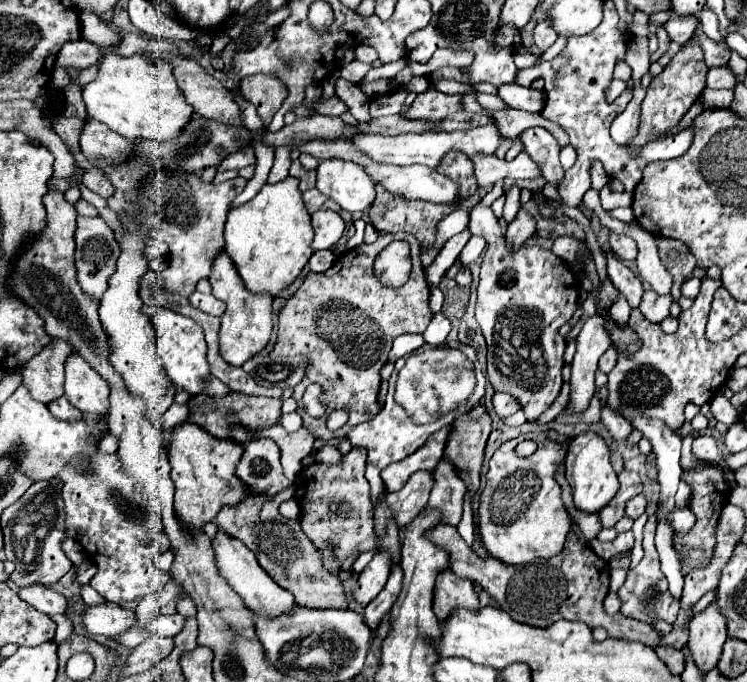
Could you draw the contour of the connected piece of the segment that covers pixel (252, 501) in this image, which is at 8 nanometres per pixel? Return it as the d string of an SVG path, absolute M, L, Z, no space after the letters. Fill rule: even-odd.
M282 494L276 498L256 498L248 496L236 506L220 510L216 516L216 526L220 532L238 538L244 542L258 558L258 564L286 590L290 590L296 598L296 604L304 608L348 608L348 600L338 576L328 574L322 566L322 556L302 532L298 518L286 520L278 514L278 502L282 502Z

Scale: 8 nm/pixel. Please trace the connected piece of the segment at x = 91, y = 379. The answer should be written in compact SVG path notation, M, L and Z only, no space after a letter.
M76 352L66 360L64 396L84 416L108 416L108 384Z

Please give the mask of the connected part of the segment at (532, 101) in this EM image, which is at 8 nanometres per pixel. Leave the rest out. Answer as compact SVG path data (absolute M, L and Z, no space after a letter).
M508 84L508 86L500 86L496 96L508 108L518 108L518 110L526 110L526 112L540 112L544 108L544 90Z

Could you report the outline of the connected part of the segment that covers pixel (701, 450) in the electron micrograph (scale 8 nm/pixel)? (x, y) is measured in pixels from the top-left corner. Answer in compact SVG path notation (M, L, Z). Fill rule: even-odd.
M704 434L704 436L696 436L694 446L692 446L692 452L694 452L694 456L700 458L700 460L714 462L714 464L718 464L720 468L730 470L728 464L726 464L726 458L720 454L718 444L716 444L716 440L714 440L712 436L706 436L706 434Z

